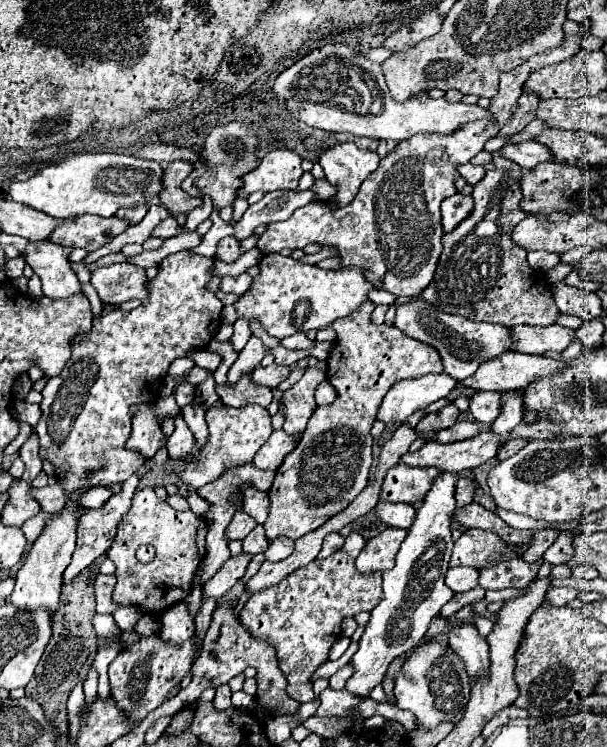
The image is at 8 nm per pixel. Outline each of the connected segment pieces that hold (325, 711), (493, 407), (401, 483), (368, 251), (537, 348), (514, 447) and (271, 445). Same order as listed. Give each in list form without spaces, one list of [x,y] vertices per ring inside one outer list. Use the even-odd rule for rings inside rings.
[[[327,687],[323,693],[321,693],[321,707],[317,709],[317,717],[321,715],[321,717],[331,717],[331,715],[335,715],[335,717],[341,717],[341,715],[345,715],[345,713],[349,713],[349,709],[351,707],[355,707],[361,699],[357,699],[355,695],[349,695],[345,689],[341,689],[341,691],[333,691],[331,687]]]
[[[493,391],[475,393],[471,397],[471,407],[469,409],[471,409],[471,413],[477,421],[491,423],[501,413],[501,393],[493,393]]]
[[[395,465],[387,471],[381,483],[381,501],[419,505],[429,489],[429,483],[437,477],[437,469],[417,469],[409,465]]]
[[[591,19],[583,21],[581,27],[583,27],[583,31],[577,37],[565,35],[565,47],[557,47],[553,51],[535,55],[533,59],[525,61],[523,65],[501,75],[499,93],[493,97],[493,103],[489,107],[489,111],[493,111],[493,115],[497,115],[497,123],[469,123],[461,131],[457,131],[457,135],[445,135],[445,139],[441,139],[439,135],[417,135],[413,139],[401,141],[393,153],[389,153],[385,159],[381,159],[379,169],[373,171],[363,181],[353,203],[349,203],[347,207],[341,207],[341,209],[331,209],[331,207],[327,207],[327,203],[313,201],[313,203],[297,209],[291,215],[291,219],[271,223],[267,227],[267,231],[261,235],[257,249],[261,249],[261,253],[279,253],[281,249],[287,249],[287,247],[289,249],[303,249],[307,243],[313,243],[313,241],[323,243],[323,245],[335,245],[339,249],[339,257],[343,259],[341,267],[349,267],[349,265],[361,267],[371,283],[381,281],[381,289],[385,289],[397,297],[421,293],[431,283],[433,273],[437,269],[437,261],[439,261],[439,253],[441,253],[441,237],[443,237],[439,207],[441,207],[443,199],[457,193],[455,181],[459,179],[459,171],[457,171],[459,161],[469,163],[469,159],[475,157],[483,149],[485,141],[495,137],[499,133],[499,129],[513,117],[513,113],[517,109],[517,99],[523,93],[521,87],[533,71],[547,67],[547,65],[553,65],[553,63],[561,63],[579,51],[579,43],[581,43],[583,33],[591,31]]]
[[[519,325],[513,327],[513,335],[517,335],[517,351],[545,355],[547,351],[563,353],[569,343],[577,341],[577,329],[563,327],[563,325],[549,325],[549,327],[533,327],[533,325]]]
[[[511,439],[509,443],[505,443],[505,445],[499,449],[497,457],[499,457],[501,461],[503,461],[503,459],[509,459],[509,457],[511,457],[511,455],[515,455],[517,451],[521,451],[527,443],[529,443],[527,439]]]
[[[277,429],[277,431],[271,433],[269,441],[257,451],[253,463],[255,463],[257,469],[277,471],[281,467],[285,455],[289,455],[295,445],[297,445],[297,439],[285,435],[283,429]]]

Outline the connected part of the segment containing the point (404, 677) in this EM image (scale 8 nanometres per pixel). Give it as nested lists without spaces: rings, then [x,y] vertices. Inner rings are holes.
[[[437,641],[423,643],[405,659],[401,673],[395,679],[395,697],[397,707],[407,709],[417,717],[417,729],[433,731],[445,721],[457,725],[463,719],[471,697],[471,681],[465,675],[461,659],[453,655],[451,647],[445,647]]]

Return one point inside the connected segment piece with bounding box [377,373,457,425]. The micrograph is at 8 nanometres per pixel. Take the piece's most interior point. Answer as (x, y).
(405, 397)

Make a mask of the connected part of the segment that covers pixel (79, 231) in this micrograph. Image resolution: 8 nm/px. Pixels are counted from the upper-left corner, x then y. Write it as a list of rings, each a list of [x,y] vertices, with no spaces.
[[[81,215],[75,219],[67,219],[61,227],[57,227],[49,239],[61,245],[81,247],[85,251],[95,251],[101,245],[109,243],[113,237],[127,229],[125,219],[119,217],[99,217],[99,215]]]

